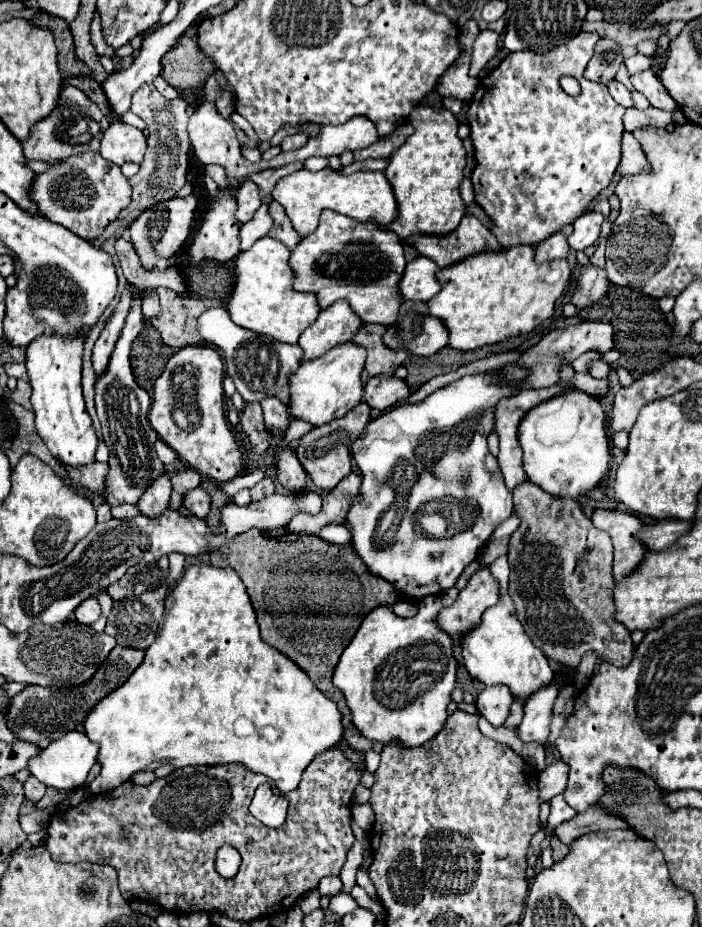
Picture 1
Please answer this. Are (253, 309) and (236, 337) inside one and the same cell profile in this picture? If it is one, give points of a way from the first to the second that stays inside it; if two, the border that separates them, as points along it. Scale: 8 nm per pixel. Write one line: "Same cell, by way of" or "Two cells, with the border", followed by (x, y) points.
Two cells, with the border (225, 305), (228, 312), (230, 312), (234, 324), (248, 330), (253, 330), (258, 334), (270, 336), (270, 338), (280, 342)

